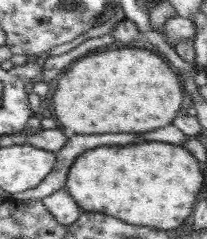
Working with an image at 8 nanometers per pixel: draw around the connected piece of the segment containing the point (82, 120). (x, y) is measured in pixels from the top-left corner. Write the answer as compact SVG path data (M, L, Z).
M115 49L83 57L57 81L51 101L59 123L72 133L147 133L177 117L183 84L169 65L145 49Z

